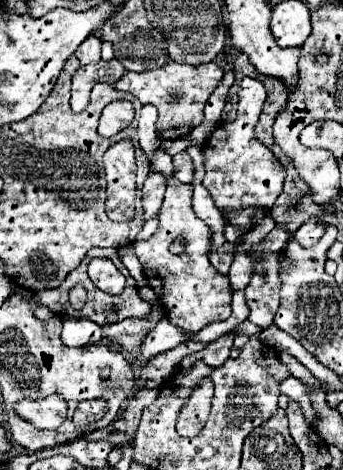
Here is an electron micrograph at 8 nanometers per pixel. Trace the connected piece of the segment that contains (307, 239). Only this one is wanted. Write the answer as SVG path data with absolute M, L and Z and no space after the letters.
M308 220L296 230L294 238L300 242L300 246L310 248L322 238L322 234L324 234L324 224L318 222L318 220Z

